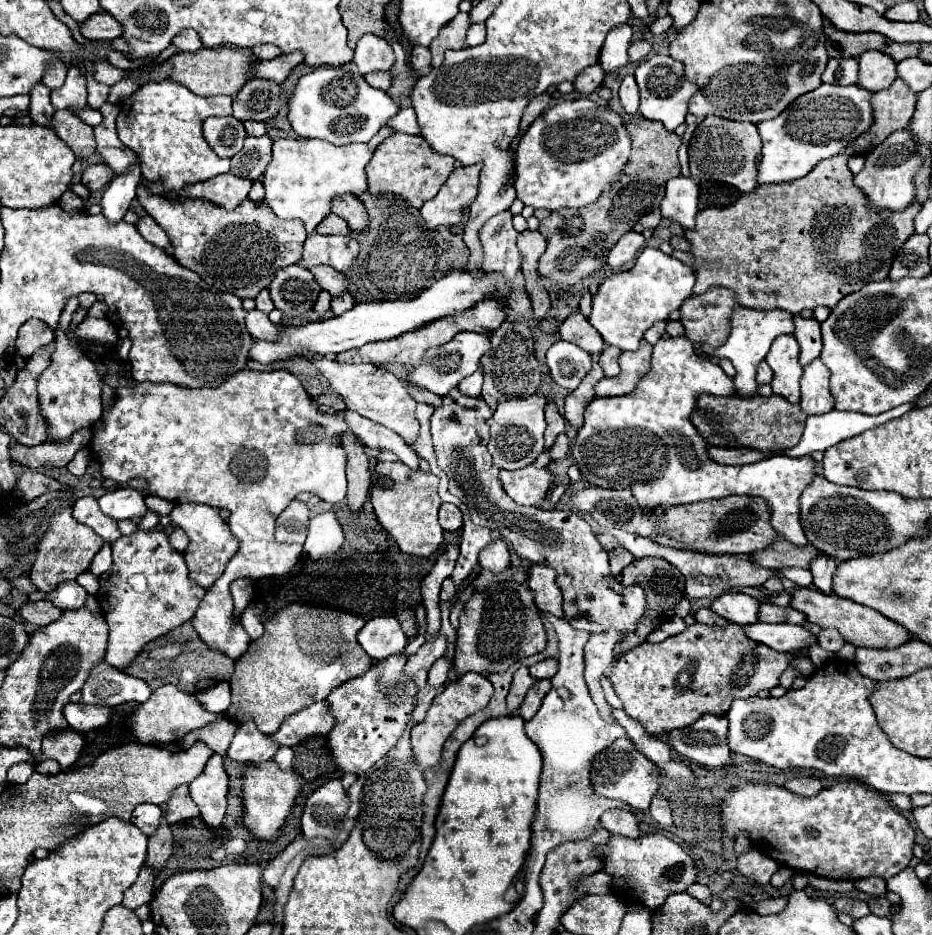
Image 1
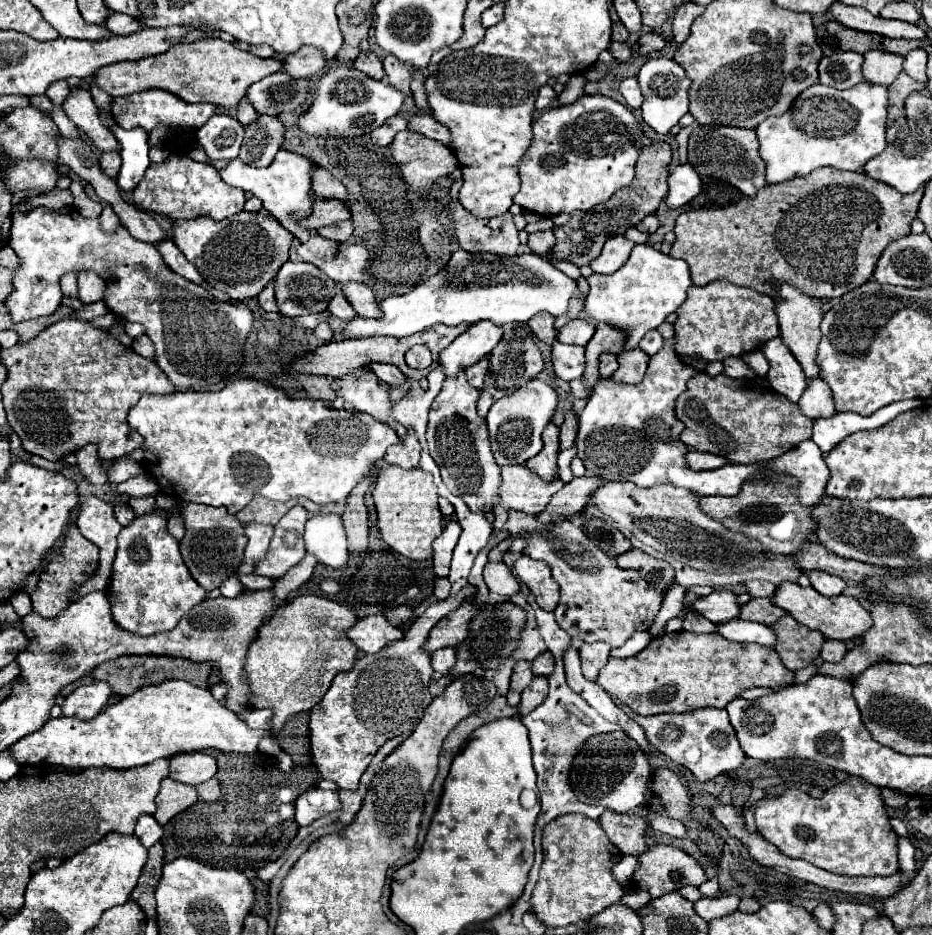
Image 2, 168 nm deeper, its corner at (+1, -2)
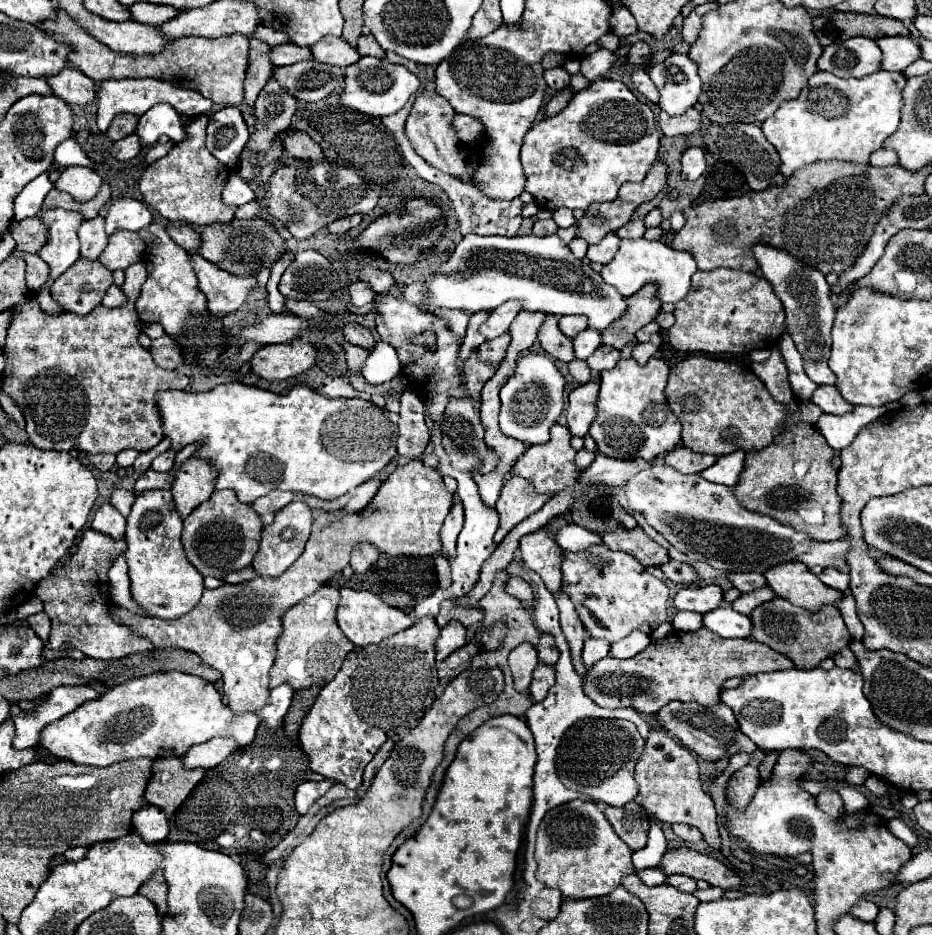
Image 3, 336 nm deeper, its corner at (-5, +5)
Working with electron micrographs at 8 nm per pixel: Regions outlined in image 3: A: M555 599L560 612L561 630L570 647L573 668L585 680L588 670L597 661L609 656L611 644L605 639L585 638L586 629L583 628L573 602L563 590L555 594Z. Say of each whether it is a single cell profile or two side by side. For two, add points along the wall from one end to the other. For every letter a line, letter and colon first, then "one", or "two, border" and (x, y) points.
A: two, border (585, 638), (581, 657), (587, 670)

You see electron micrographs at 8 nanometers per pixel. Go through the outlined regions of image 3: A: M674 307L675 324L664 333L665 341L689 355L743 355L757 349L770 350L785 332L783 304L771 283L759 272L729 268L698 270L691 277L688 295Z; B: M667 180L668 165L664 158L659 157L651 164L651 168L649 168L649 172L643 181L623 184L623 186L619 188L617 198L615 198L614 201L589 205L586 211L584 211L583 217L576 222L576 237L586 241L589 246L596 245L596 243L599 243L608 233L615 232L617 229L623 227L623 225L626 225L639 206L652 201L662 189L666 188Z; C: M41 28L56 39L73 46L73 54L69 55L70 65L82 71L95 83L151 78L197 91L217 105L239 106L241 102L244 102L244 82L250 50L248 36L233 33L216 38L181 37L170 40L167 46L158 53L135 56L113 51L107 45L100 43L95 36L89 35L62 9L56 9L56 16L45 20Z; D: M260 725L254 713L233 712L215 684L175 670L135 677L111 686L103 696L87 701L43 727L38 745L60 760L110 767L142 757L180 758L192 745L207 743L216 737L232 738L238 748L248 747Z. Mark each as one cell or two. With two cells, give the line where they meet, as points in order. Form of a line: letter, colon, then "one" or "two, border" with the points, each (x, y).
A: one
B: one
C: one
D: one

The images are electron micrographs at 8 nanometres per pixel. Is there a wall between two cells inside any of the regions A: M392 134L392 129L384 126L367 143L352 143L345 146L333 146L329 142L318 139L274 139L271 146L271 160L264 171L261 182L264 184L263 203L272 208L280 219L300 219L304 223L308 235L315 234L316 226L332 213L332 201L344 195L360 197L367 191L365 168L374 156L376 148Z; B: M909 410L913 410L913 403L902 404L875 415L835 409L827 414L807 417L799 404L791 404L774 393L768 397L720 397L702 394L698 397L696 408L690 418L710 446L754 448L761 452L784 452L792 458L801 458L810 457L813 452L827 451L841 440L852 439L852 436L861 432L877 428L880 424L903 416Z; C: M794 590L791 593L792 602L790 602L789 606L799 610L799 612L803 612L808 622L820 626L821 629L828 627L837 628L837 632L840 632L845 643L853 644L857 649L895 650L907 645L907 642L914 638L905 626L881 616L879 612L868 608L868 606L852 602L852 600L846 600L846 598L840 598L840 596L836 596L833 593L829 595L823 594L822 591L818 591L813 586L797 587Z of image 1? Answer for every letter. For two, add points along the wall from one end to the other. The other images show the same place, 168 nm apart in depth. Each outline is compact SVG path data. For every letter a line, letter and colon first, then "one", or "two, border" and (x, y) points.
A: one
B: two, border (807, 417), (800, 439), (784, 452)
C: one

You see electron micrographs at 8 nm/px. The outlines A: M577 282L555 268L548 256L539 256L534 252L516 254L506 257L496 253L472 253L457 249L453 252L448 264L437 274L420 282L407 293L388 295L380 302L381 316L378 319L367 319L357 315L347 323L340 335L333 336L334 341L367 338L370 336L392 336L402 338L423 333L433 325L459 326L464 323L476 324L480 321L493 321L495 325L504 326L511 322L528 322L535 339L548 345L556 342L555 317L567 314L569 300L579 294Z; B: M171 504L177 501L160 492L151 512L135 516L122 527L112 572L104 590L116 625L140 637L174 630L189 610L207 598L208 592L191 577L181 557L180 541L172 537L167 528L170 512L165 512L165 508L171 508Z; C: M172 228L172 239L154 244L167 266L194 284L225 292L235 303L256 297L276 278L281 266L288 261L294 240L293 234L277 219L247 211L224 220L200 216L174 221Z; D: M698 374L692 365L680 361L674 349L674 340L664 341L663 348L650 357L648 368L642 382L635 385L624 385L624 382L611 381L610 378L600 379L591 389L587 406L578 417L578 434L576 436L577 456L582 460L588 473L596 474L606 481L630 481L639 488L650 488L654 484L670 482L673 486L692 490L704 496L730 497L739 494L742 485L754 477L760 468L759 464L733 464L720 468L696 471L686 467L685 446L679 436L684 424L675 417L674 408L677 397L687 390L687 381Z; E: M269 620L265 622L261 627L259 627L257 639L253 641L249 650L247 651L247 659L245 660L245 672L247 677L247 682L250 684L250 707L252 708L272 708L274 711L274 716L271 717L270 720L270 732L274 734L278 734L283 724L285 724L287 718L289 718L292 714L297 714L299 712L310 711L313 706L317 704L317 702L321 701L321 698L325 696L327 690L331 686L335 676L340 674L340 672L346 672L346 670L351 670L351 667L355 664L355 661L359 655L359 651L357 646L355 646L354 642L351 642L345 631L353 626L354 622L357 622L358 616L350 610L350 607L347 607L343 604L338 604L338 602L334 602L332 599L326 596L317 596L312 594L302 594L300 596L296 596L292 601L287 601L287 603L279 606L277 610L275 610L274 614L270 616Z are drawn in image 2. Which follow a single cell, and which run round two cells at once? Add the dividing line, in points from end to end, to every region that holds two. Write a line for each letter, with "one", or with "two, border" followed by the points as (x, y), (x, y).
A: two, border (554, 317), (548, 312), (541, 312), (535, 314), (527, 321)
B: one
C: two, border (172, 239), (176, 247), (196, 268), (207, 285)
D: one
E: one

